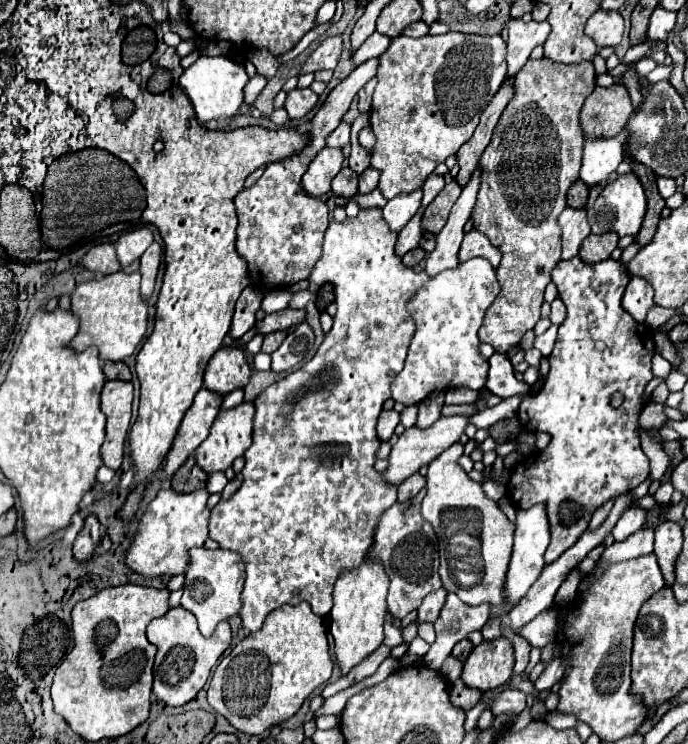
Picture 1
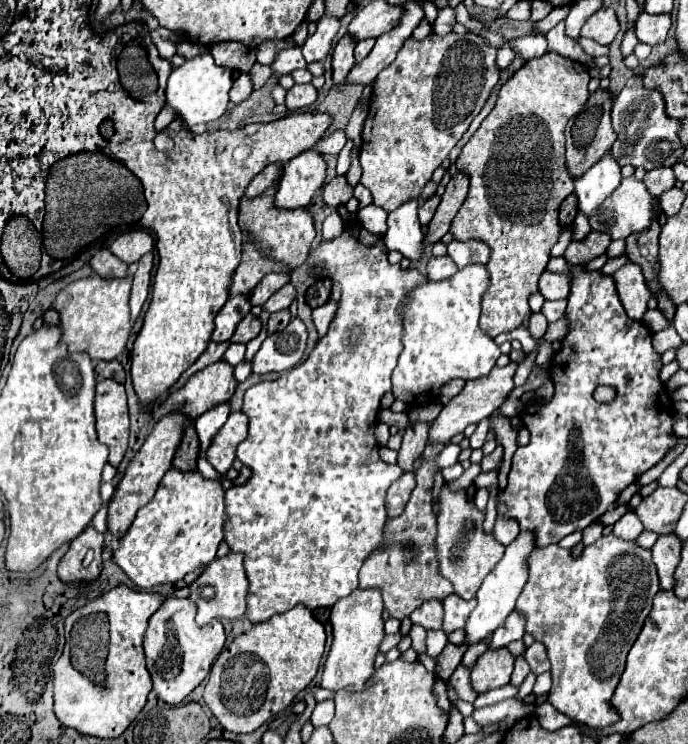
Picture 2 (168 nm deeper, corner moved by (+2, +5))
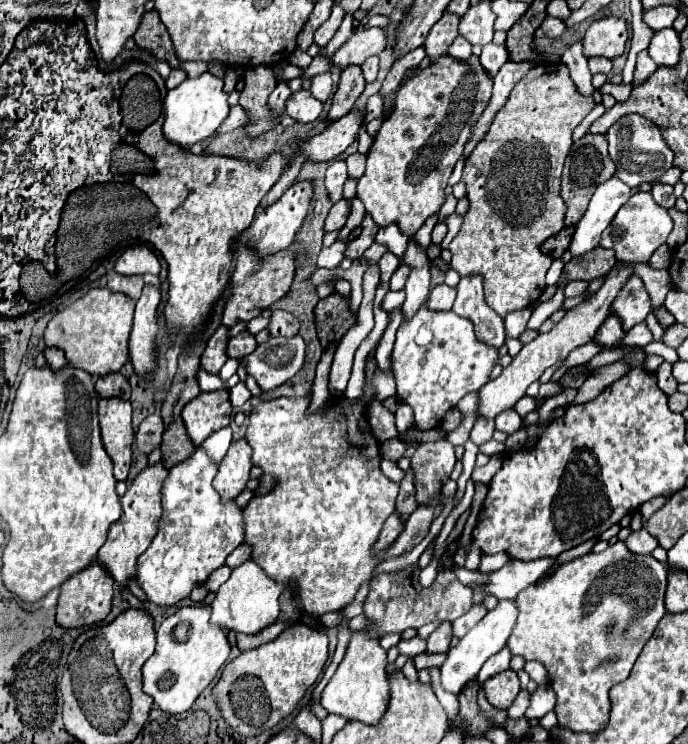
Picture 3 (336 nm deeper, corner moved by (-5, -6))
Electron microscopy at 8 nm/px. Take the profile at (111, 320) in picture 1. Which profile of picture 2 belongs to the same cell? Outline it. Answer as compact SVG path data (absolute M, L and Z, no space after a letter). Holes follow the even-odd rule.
M97 274L89 278L81 278L71 282L63 288L55 302L51 304L53 310L59 312L61 320L61 342L67 344L69 352L85 352L91 360L115 360L123 350L131 334L131 320L129 320L129 290L131 278L121 280L105 280Z

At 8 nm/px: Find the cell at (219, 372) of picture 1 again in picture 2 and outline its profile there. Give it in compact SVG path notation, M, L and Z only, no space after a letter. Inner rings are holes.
M219 360L201 372L193 374L183 388L167 396L161 406L152 412L154 422L169 412L181 412L189 418L197 418L207 412L211 406L227 402L237 388L233 366Z

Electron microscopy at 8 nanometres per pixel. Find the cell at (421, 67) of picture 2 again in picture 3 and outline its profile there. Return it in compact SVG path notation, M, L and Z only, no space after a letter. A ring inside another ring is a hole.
M450 55L426 69L412 69L412 75L404 79L392 111L374 137L366 171L358 181L358 197L380 227L396 223L410 237L442 207L448 177L462 157L476 121L488 107L492 85L492 77L476 57L458 61Z

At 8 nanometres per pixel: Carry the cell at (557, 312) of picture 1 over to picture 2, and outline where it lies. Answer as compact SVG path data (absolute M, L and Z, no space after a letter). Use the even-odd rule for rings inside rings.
M553 300L553 302L545 302L543 308L541 308L541 314L549 320L549 322L555 322L563 316L567 308L567 300Z

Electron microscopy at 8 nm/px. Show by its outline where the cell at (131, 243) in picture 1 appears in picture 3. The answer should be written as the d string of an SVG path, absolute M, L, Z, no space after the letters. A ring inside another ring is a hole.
M146 245L128 247L116 261L114 271L120 275L144 275L144 273L160 273L160 261L154 251Z

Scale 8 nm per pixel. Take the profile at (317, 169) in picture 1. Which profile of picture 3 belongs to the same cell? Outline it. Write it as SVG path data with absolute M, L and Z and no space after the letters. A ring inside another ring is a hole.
M298 181L298 183L294 183L272 207L264 209L254 219L254 223L244 231L244 235L240 235L238 245L250 241L252 247L256 247L258 253L262 253L262 255L276 253L280 249L286 249L294 241L298 229L302 227L302 223L304 223L304 219L308 215L308 209L310 209L312 199L314 199L314 183L312 181Z

